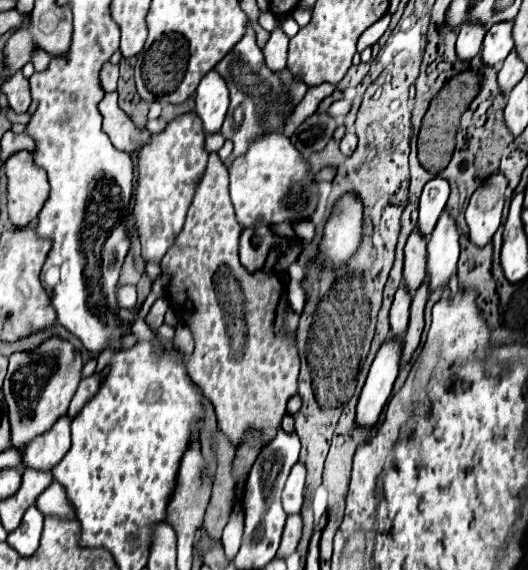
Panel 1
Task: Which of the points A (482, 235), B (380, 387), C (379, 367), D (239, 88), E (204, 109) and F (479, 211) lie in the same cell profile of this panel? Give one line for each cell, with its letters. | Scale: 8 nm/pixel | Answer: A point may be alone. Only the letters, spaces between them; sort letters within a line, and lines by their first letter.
A F
B C
D
E

